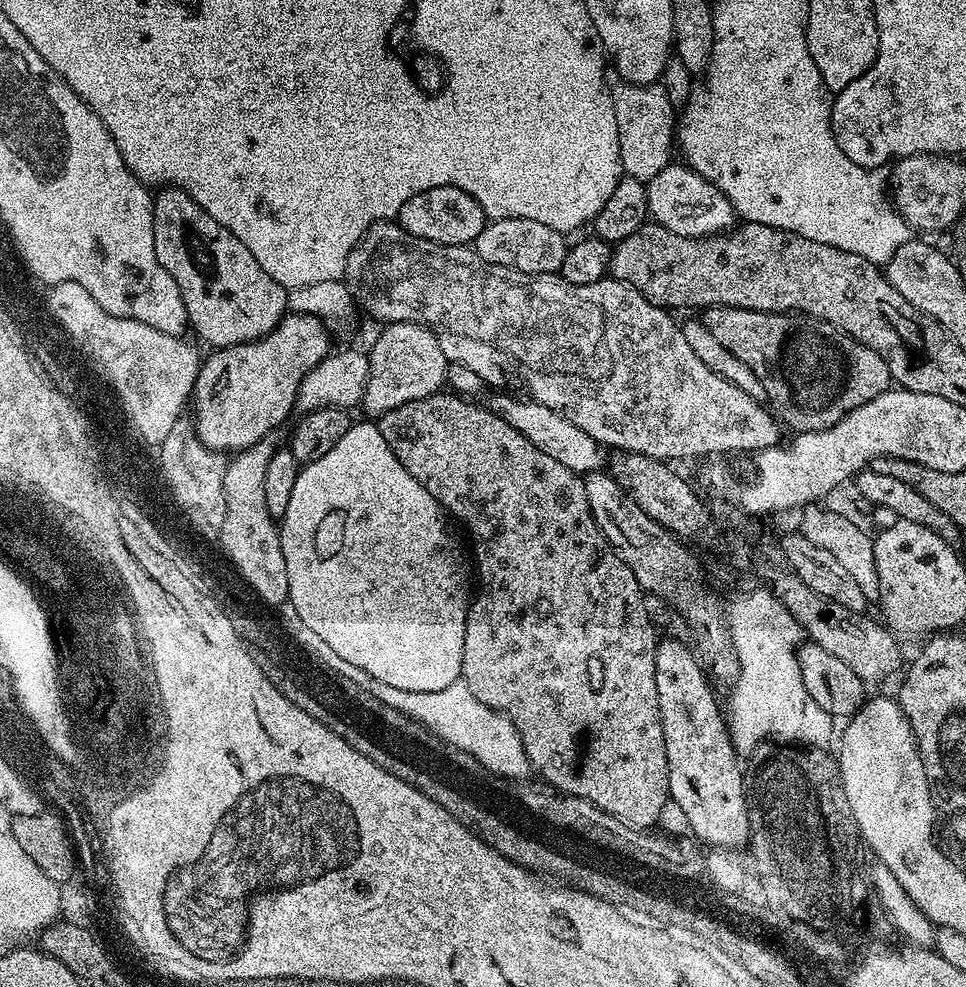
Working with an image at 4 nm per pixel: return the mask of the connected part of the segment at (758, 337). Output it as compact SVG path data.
M740 307L705 308L702 319L706 330L710 330L710 334L714 334L714 338L718 338L718 342L722 342L722 346L726 346L726 350L730 350L734 358L738 358L738 362L750 366L750 370L758 378L760 392L767 407L781 425L789 424L793 433L826 430L850 410L858 410L858 406L878 398L878 394L893 387L892 375L882 358L874 354L874 350L845 336L832 324L799 314L759 312Z

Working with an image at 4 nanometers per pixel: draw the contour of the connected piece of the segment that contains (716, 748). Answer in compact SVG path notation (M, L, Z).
M661 639L656 646L656 685L662 730L666 738L668 794L673 805L680 807L688 828L713 849L739 849L748 843L748 811L744 797L744 772L736 765L738 753L728 733L728 721L722 704L712 693L709 677L700 669L696 656L680 640Z

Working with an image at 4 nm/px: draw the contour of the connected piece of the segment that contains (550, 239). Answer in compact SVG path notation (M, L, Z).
M502 218L485 223L474 242L474 251L480 259L486 262L522 270L526 274L556 274L559 273L570 247L569 241L564 240L567 240L565 233L550 230L550 226L546 226L543 222L534 222L534 218Z

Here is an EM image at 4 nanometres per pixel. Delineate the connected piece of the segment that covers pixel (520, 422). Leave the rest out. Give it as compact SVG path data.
M492 396L486 400L486 404L492 409L493 414L503 418L510 426L514 426L518 434L534 442L534 446L538 446L542 454L550 454L550 458L562 462L562 466L581 474L595 472L605 467L605 449L597 444L594 438L590 438L590 434L586 434L582 426L574 426L574 422L550 410L550 406L540 405L528 398L515 400L512 396Z

